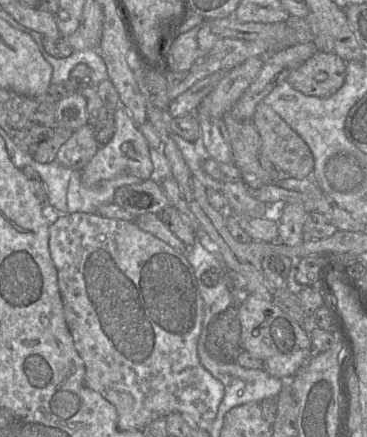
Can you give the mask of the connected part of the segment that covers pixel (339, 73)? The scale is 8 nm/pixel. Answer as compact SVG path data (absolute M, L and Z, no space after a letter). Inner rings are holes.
M318 51L287 77L297 91L327 98L340 89L346 77L346 63L333 52Z

